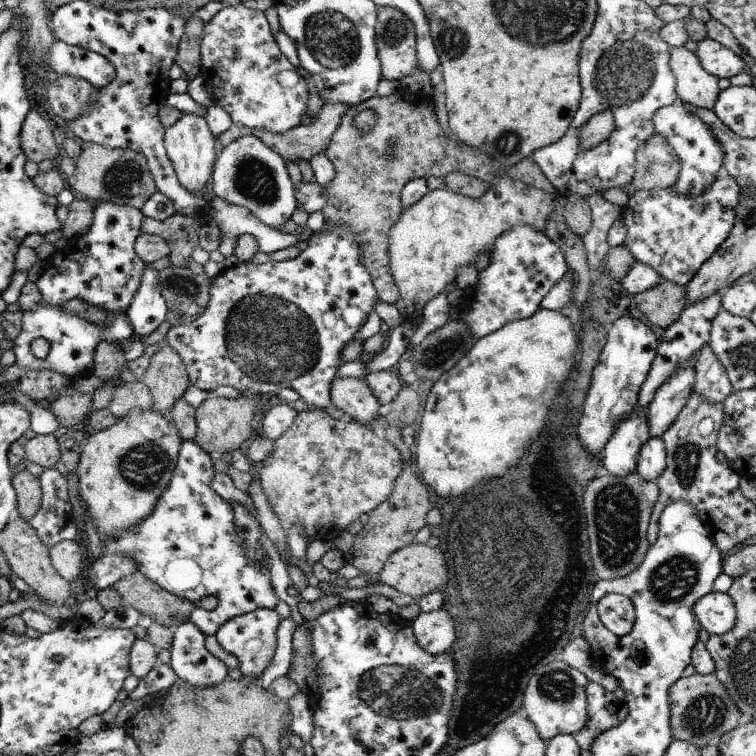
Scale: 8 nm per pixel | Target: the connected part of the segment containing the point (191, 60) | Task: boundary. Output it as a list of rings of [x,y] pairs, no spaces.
[[[191,15],[186,25],[185,36],[181,39],[175,64],[185,72],[189,80],[203,74],[201,68],[201,43],[202,38],[204,38],[205,26],[206,23],[198,16]]]

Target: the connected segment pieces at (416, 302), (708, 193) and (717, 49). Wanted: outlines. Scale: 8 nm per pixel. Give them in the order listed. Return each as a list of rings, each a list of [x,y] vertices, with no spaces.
[[[500,175],[498,179],[480,196],[468,196],[451,192],[448,189],[429,191],[424,198],[418,200],[408,210],[403,210],[398,222],[392,226],[390,232],[389,256],[390,270],[394,276],[394,283],[400,290],[400,297],[404,301],[404,314],[423,314],[424,306],[432,298],[441,294],[448,284],[456,281],[456,270],[463,266],[476,264],[479,252],[484,250],[492,254],[494,242],[516,226],[532,226],[538,232],[545,232],[550,214],[554,211],[554,201],[558,193],[548,194],[534,186],[526,186],[519,179],[512,179],[507,175]]]
[[[728,174],[719,175],[710,186],[702,188],[698,196],[682,196],[675,187],[636,190],[621,212],[627,229],[623,244],[637,262],[658,270],[663,280],[687,286],[730,234],[738,190],[736,180]]]
[[[709,37],[698,43],[695,54],[700,65],[718,79],[730,79],[745,71],[746,64],[740,55],[730,48],[720,46]]]

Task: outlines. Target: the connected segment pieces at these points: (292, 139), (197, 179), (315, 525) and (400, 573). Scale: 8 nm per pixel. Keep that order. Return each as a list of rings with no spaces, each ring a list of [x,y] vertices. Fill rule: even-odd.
[[[325,103],[317,116],[309,123],[296,126],[284,134],[252,129],[252,135],[258,136],[285,162],[294,162],[298,166],[298,161],[306,160],[310,164],[312,156],[328,150],[330,140],[348,108],[351,106]]]
[[[194,113],[182,114],[178,122],[166,129],[164,144],[181,186],[190,191],[190,194],[202,197],[203,190],[212,177],[214,160],[219,148],[217,138],[210,131],[205,118]]]
[[[316,409],[307,412],[300,412],[298,416],[294,418],[292,426],[286,430],[286,433],[282,434],[282,436],[274,442],[274,450],[272,450],[272,453],[266,458],[266,460],[256,464],[253,463],[253,469],[257,471],[255,477],[260,480],[260,485],[268,499],[268,504],[270,504],[272,512],[274,512],[276,517],[280,519],[282,527],[288,529],[296,521],[302,522],[302,526],[306,528],[306,533],[309,534],[309,538],[313,533],[320,533],[321,530],[346,531],[346,528],[348,528],[352,522],[358,520],[362,514],[372,513],[372,510],[375,510],[380,504],[382,504],[382,502],[384,502],[384,500],[387,500],[390,497],[392,490],[394,490],[394,482],[396,482],[396,478],[400,476],[402,468],[403,460],[398,449],[388,442],[388,440],[376,436],[372,429],[366,428],[365,426],[362,426],[362,424],[358,424],[358,422],[354,422],[347,418],[335,420],[326,412],[326,410]]]
[[[411,543],[409,546],[394,552],[384,562],[384,568],[378,575],[378,580],[396,589],[400,593],[410,595],[414,600],[431,593],[440,592],[448,582],[448,562],[443,552],[433,543]]]

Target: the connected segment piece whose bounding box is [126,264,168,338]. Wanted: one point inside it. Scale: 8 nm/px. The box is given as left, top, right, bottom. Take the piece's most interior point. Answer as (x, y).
(148, 311)

